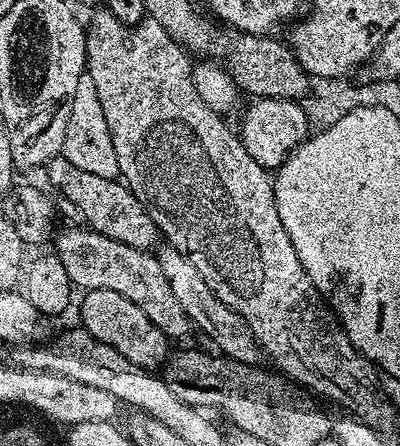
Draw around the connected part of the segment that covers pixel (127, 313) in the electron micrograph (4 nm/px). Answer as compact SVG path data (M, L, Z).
M107 289L88 290L82 296L84 298L81 302L80 323L93 337L113 346L125 358L140 364L141 367L151 368L157 363L160 365L168 357L169 339L167 335L157 328L145 315L145 312L130 302L128 298L121 296L119 292Z

